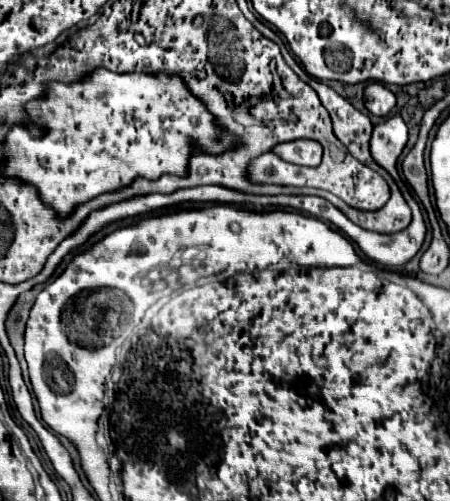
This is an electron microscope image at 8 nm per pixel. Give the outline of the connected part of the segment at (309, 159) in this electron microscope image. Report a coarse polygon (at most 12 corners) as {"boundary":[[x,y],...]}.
{"boundary":[[295,139],[273,153],[289,163],[313,167],[323,147],[311,139]]}

